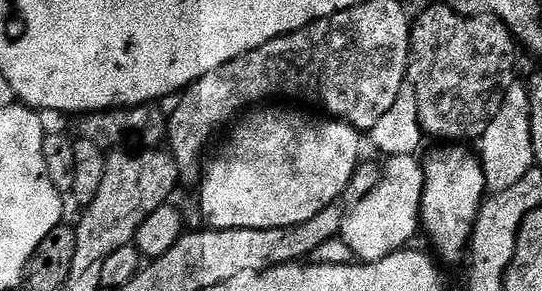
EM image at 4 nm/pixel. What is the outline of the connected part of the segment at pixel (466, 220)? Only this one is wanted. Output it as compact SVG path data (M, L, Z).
M448 142L443 146L436 146L436 149L422 160L424 189L420 202L420 228L432 243L431 251L445 265L456 264L460 259L465 259L476 216L486 192L484 166L479 155L468 148L471 147L460 142Z

